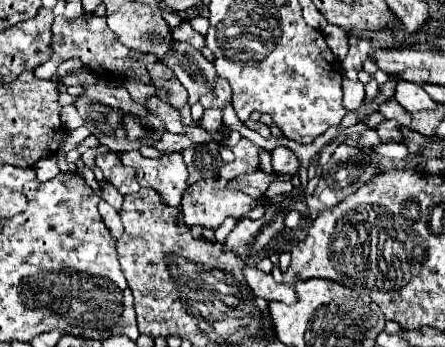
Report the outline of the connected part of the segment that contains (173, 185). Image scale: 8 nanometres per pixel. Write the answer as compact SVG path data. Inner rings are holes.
M126 151L120 155L124 165L136 169L136 181L140 187L154 189L162 201L170 207L180 207L182 193L188 185L188 169L180 153L170 153L170 157L146 159L140 151Z

